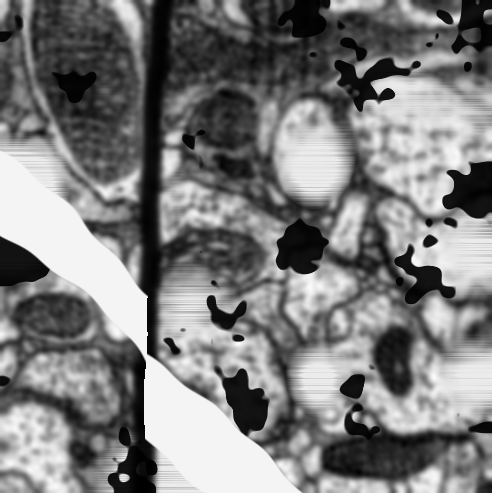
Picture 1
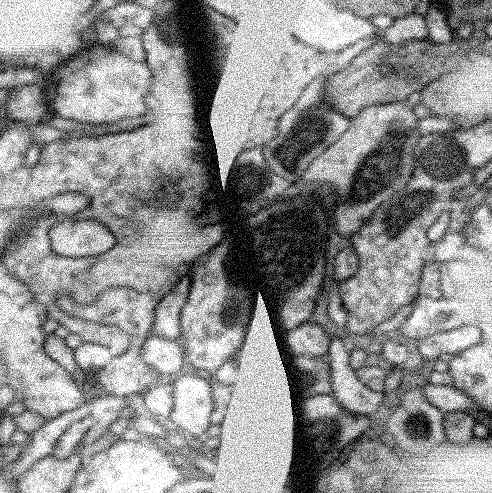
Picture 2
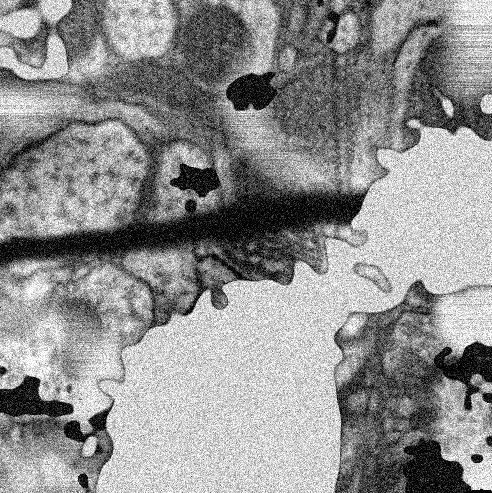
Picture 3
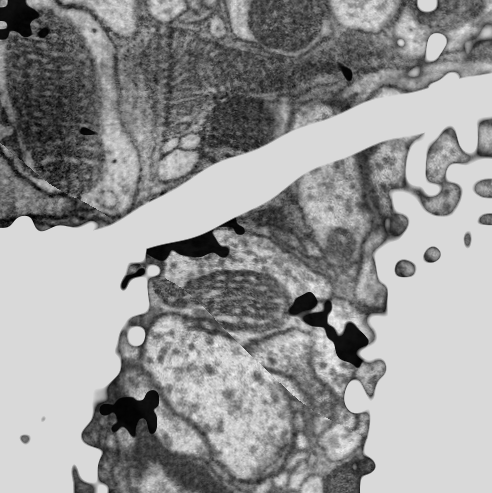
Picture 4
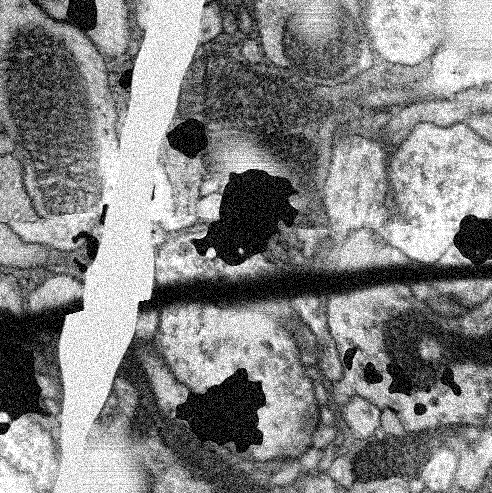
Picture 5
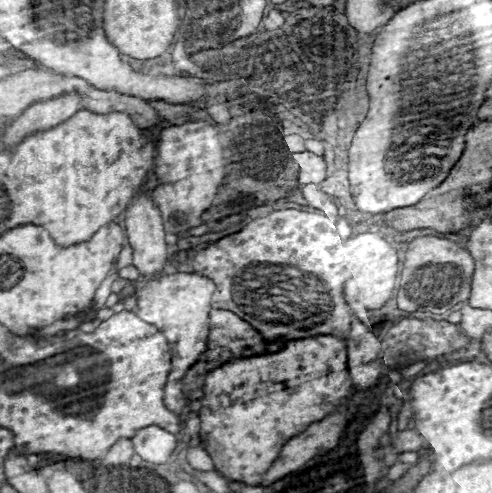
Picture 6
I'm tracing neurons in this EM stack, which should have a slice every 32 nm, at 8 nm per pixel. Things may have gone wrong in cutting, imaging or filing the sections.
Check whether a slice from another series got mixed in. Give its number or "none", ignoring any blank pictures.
2

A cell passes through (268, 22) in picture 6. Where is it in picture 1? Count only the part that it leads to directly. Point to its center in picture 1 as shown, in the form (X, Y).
(205, 2)

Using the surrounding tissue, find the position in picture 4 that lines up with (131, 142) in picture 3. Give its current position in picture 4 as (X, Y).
(384, 148)

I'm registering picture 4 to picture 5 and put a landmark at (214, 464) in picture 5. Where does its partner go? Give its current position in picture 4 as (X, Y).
(207, 489)

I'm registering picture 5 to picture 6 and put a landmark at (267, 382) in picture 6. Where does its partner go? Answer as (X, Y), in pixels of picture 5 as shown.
(233, 341)

